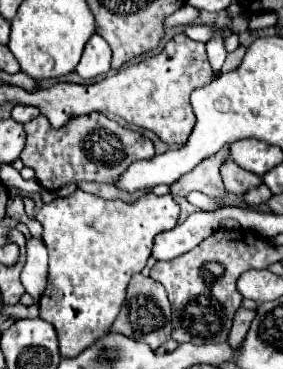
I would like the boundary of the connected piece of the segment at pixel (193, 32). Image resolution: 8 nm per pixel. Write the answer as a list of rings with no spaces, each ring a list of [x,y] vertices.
[[[210,23],[210,25],[190,25],[186,27],[186,33],[192,41],[200,41],[200,43],[206,43],[212,39],[212,35],[216,33],[218,25],[216,23]]]

